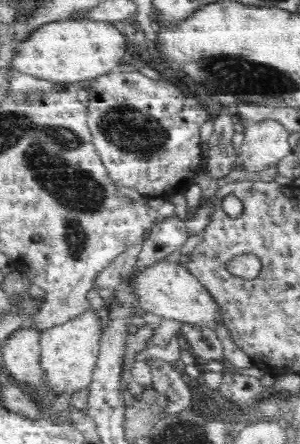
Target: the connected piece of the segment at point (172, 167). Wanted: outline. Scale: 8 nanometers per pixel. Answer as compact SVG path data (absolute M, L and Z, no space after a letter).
M115 72L98 76L87 87L90 104L87 124L96 151L106 168L109 179L119 186L134 188L142 197L163 197L184 194L196 177L203 172L200 128L209 120L208 112L196 98L186 96L178 86L166 80L152 80L138 72Z

